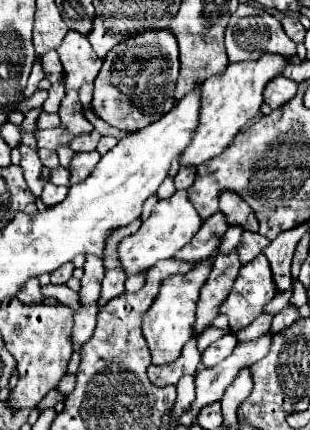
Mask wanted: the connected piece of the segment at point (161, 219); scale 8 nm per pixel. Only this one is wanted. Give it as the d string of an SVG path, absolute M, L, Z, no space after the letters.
M177 191L169 199L161 199L155 205L153 213L143 221L141 229L119 243L119 257L121 265L125 267L125 273L131 275L137 271L147 271L157 261L173 257L183 245L187 245L193 239L193 235L197 233L197 229L201 229L201 225L203 225L201 215L193 209L187 191Z

